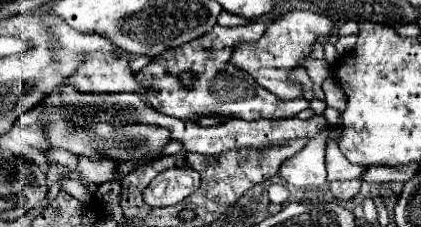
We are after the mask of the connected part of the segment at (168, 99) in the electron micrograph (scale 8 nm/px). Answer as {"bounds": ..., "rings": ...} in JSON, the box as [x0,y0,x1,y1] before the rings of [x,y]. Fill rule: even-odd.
{"bounds":[136,20,310,122],"rings":[[[264,20],[238,27],[222,27],[216,24],[202,38],[188,42],[186,46],[166,50],[166,54],[162,56],[156,56],[150,64],[146,64],[136,74],[142,90],[150,90],[150,94],[144,96],[146,102],[158,112],[164,112],[180,120],[192,120],[192,122],[202,116],[210,116],[210,114],[218,114],[226,118],[242,118],[242,120],[294,118],[298,112],[310,106],[308,100],[304,98],[302,100],[280,100],[278,96],[258,86],[258,82],[250,78],[250,74],[246,74],[244,70],[238,70],[230,62],[234,46],[238,42],[256,42],[258,38],[262,38],[264,30],[266,30]],[[180,72],[194,72],[198,76],[192,90],[182,88],[182,84],[176,78]]]}

